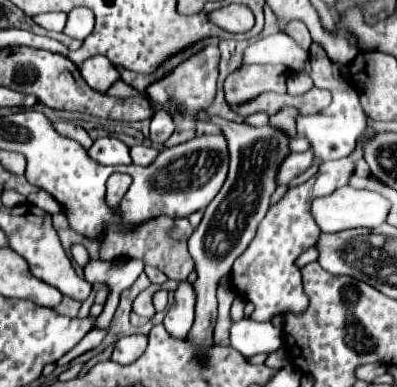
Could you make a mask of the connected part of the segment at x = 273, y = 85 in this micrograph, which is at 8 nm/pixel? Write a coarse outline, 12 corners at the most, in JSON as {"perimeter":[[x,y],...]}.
{"perimeter":[[242,65],[226,77],[230,105],[286,93],[284,65]]}

